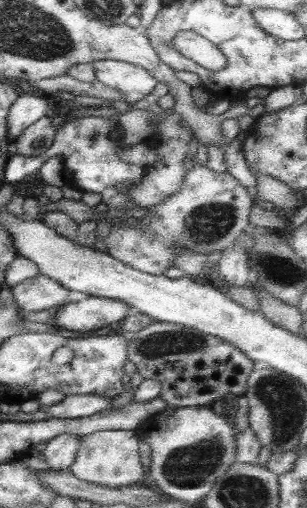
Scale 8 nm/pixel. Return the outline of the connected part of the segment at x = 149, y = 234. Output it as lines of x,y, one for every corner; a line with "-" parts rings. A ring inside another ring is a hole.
194,164
182,177
178,191
148,208
141,218
137,218
137,226
112,228
103,238
105,253
136,271
163,274
173,267
172,248
202,256
232,248
234,239
249,226
247,217
254,204
252,200
246,188
228,173
218,174
204,165

